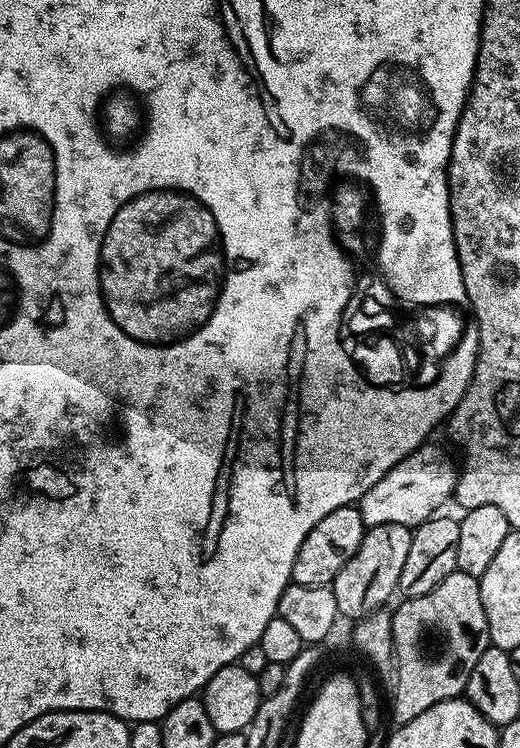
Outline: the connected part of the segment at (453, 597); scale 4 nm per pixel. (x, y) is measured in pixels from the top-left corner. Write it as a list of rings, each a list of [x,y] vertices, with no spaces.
[[[454,571],[434,590],[400,603],[404,604],[391,613],[398,690],[390,697],[390,704],[397,725],[418,718],[422,710],[430,710],[438,702],[457,699],[464,692],[470,670],[490,646],[477,577]]]

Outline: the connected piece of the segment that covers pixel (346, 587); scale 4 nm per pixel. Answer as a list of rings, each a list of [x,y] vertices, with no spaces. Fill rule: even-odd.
[[[383,524],[365,531],[358,550],[354,550],[354,558],[338,570],[330,585],[334,594],[334,602],[338,602],[338,610],[343,619],[355,622],[374,612],[381,611],[384,603],[393,595],[397,595],[400,586],[402,565],[406,563],[406,553],[410,551],[412,529],[397,524]]]

